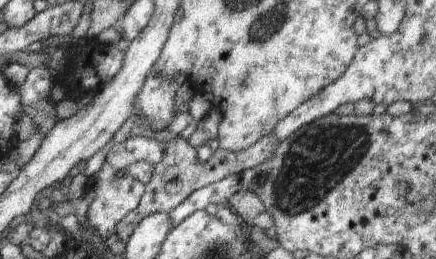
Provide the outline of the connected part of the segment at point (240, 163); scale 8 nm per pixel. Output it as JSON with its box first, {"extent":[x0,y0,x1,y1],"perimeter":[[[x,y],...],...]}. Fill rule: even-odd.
{"extent":[114,135,279,243],"perimeter":[[[267,135],[263,139],[258,140],[254,145],[251,145],[251,147],[240,152],[218,149],[205,162],[197,158],[197,149],[190,145],[189,141],[180,136],[164,143],[165,149],[162,160],[157,165],[154,165],[149,183],[143,185],[144,192],[139,205],[123,219],[120,219],[119,223],[115,226],[114,233],[119,241],[125,243],[131,237],[133,230],[141,223],[141,220],[147,216],[155,212],[167,214],[180,203],[183,203],[187,199],[187,196],[191,195],[194,191],[221,181],[227,176],[241,173],[249,168],[254,168],[259,164],[265,163],[272,157],[273,152],[279,144],[273,137]]]}

